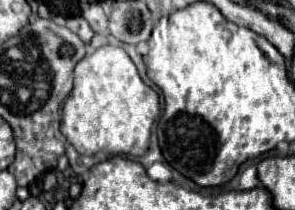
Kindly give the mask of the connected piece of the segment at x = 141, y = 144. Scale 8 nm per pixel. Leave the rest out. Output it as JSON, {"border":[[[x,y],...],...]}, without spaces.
{"border":[[[106,45],[92,51],[76,65],[74,89],[70,91],[63,105],[60,131],[80,155],[96,155],[98,151],[104,151],[110,155],[136,155],[138,157],[138,155],[144,155],[148,149],[152,123],[156,121],[158,115],[160,115],[158,93],[140,79],[136,65],[132,63],[132,59],[122,47]]]}

